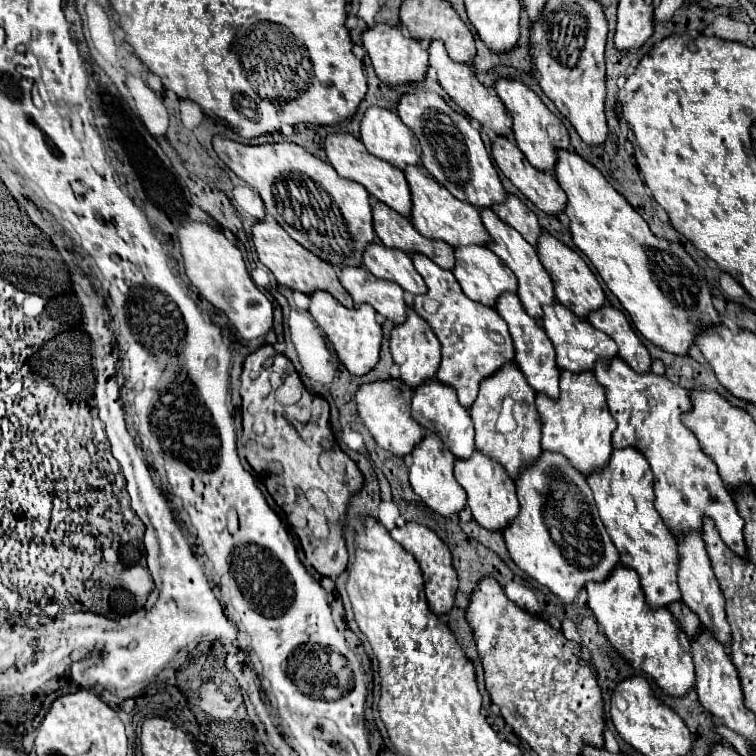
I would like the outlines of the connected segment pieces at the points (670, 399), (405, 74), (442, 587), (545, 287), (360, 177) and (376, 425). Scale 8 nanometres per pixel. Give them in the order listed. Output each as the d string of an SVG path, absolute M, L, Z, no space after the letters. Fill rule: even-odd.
M614 356L614 360L610 358L606 364L598 360L594 366L594 374L596 380L606 388L608 408L618 424L618 428L612 432L612 446L632 446L646 456L654 472L654 506L670 532L678 536L690 530L700 530L702 516L710 516L716 522L724 544L738 556L744 556L744 520L740 518L714 460L706 456L696 434L680 420L680 414L690 410L688 390L674 384L666 376L656 376L652 372L638 374L618 356Z
M376 24L362 34L362 44L374 64L378 78L386 84L404 84L404 82L420 82L428 68L428 50L422 40L404 36L400 28L390 24Z
M408 522L402 528L394 528L390 534L420 564L420 570L424 574L424 592L426 592L430 610L436 616L448 614L452 604L454 604L454 594L456 594L456 588L458 588L458 580L456 580L456 572L452 568L452 556L450 556L450 550L446 548L446 544L432 530L416 524L416 522Z
M482 208L480 210L482 216L482 224L490 234L490 242L486 244L500 260L506 262L506 266L516 274L518 278L518 298L524 304L526 312L540 320L542 318L542 306L544 304L552 304L554 302L554 290L552 290L552 280L548 276L548 272L544 270L544 266L540 264L538 256L536 256L536 248L526 244L526 240L522 240L522 236L518 236L518 232L514 232L514 228L510 228L510 224L506 224L504 220L498 220L498 216L494 214L492 208Z
M328 134L326 142L324 142L324 150L326 150L328 162L334 166L334 170L342 178L348 178L348 180L362 184L370 192L370 196L388 204L392 210L400 212L402 216L410 216L410 190L408 190L408 182L404 178L404 172L400 168L394 168L392 164L372 156L364 148L362 140L352 134Z
M388 378L388 380L376 380L376 382L366 382L358 388L356 392L356 402L358 402L358 416L362 418L364 426L372 434L372 438L382 446L384 450L396 454L396 456L406 456L414 450L414 446L424 438L426 428L422 428L414 418L410 410L410 400L412 400L412 386L402 382L400 378Z

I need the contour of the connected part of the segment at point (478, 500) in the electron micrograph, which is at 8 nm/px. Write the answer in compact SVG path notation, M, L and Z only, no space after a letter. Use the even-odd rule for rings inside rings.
M474 450L474 454L468 460L456 460L454 476L456 476L458 484L466 490L472 518L480 526L484 526L488 530L502 530L518 514L514 480L508 476L508 472L502 468L502 464L488 458L480 450Z

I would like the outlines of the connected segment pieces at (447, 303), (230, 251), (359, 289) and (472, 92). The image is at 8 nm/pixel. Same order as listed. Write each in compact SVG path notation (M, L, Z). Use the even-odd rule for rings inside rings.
M418 252L412 254L412 262L428 286L426 294L415 298L413 308L432 326L434 334L442 344L442 364L436 378L456 388L460 404L468 408L478 394L480 380L494 374L504 362L514 360L514 346L508 326L494 308L472 302L462 292L458 280L450 270L442 270L428 256ZM494 332L498 334L498 338L494 336Z
M188 222L178 228L180 248L184 256L184 266L190 282L198 292L218 310L222 310L230 322L236 326L244 340L256 340L272 332L274 306L272 302L254 286L240 250L226 240L226 236L202 222Z
M344 266L340 272L340 282L356 304L366 302L394 324L404 322L406 302L404 290L398 284L374 278L364 266Z
M432 40L430 42L430 66L436 68L438 72L438 82L442 84L442 88L448 92L448 96L474 120L478 120L484 128L494 130L496 134L510 134L512 132L512 120L510 120L510 112L506 112L506 106L502 104L502 100L492 92L492 88L484 86L476 74L472 72L472 68L468 64L462 62L454 62L442 40Z

